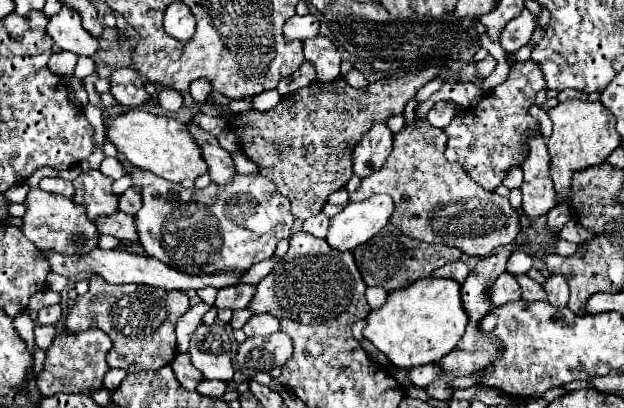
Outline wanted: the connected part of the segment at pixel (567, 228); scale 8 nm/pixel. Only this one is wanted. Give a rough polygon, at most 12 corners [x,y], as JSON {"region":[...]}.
{"region":[[576,220],[560,230],[559,237],[580,245],[596,238]]}

